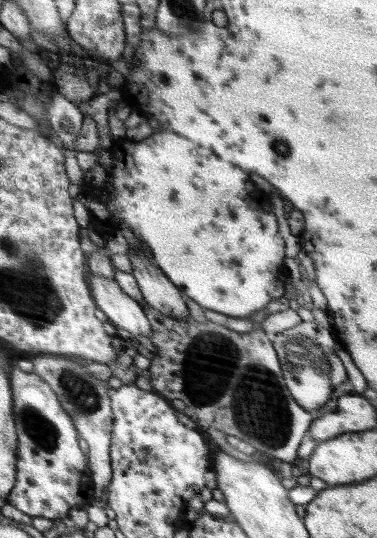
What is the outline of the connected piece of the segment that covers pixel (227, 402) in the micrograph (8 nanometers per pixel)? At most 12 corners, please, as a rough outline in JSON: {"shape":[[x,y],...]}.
{"shape":[[142,307],[153,391],[293,464],[315,414],[264,330]]}

